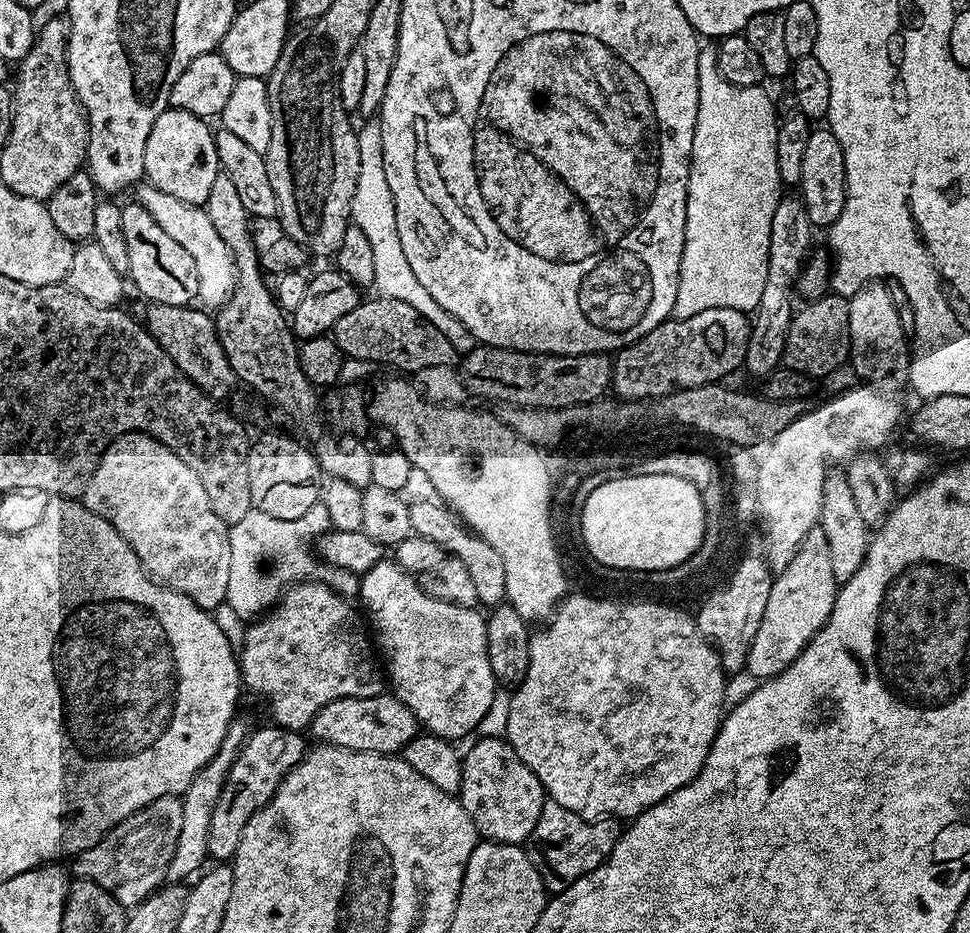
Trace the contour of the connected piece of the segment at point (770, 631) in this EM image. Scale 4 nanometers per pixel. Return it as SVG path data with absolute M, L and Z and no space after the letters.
M819 526L811 528L797 546L790 562L781 572L775 573L766 611L762 613L758 634L754 634L754 642L750 642L750 654L744 663L747 675L757 676L755 679L763 682L771 676L782 674L782 670L786 670L786 666L790 666L794 658L802 654L814 634L824 628L832 613L837 591L826 534Z

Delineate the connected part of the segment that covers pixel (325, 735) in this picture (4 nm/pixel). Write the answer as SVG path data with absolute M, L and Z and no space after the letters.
M381 694L370 698L338 698L330 702L330 706L322 706L316 717L312 719L310 732L317 737L317 741L334 746L342 746L346 750L359 752L377 752L383 756L403 753L404 747L418 735L418 721L416 716L394 694Z

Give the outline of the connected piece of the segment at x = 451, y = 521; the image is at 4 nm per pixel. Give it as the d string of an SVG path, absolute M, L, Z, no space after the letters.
M439 499L412 500L409 503L410 526L413 533L424 538L430 538L432 542L438 542L442 551L454 558L458 558L466 566L470 579L474 582L474 590L477 591L481 605L495 606L505 603L506 600L506 570L502 567L502 554L490 546L471 528L465 526L458 519L455 512L447 504Z

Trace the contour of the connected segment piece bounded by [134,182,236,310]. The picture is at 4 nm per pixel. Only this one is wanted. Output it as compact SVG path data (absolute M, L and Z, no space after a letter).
M144 182L135 189L135 203L146 210L150 210L150 218L194 258L194 266L198 266L198 300L205 309L216 310L228 301L228 295L236 286L236 267L226 242L222 242L218 230L210 223L210 214L206 214L204 207L190 202L182 202L182 198L174 198L174 194L166 194L154 185Z

